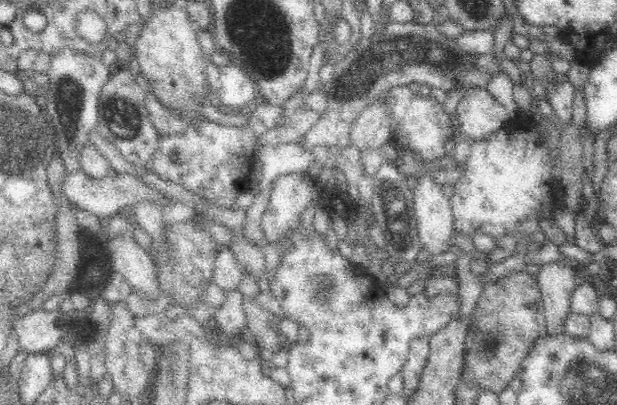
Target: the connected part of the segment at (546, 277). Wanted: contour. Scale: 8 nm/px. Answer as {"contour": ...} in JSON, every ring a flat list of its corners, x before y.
{"contour":[[554,261,539,265,537,274,538,289,542,293,542,303,548,335,563,332,563,322,570,313,570,297,575,287,575,267]]}

